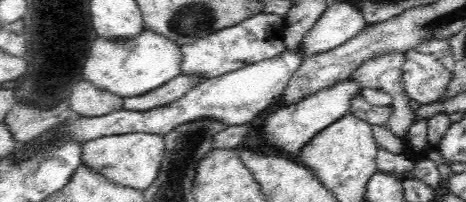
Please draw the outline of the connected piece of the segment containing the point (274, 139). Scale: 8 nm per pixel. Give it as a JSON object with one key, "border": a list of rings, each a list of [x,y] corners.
{"border":[[[346,79],[336,83],[334,87],[328,87],[316,94],[309,95],[295,104],[270,110],[265,116],[260,132],[269,145],[273,145],[274,152],[284,153],[288,157],[298,158],[300,150],[316,133],[340,119],[350,112],[350,103],[356,95],[363,91],[361,84],[354,79]]]}

